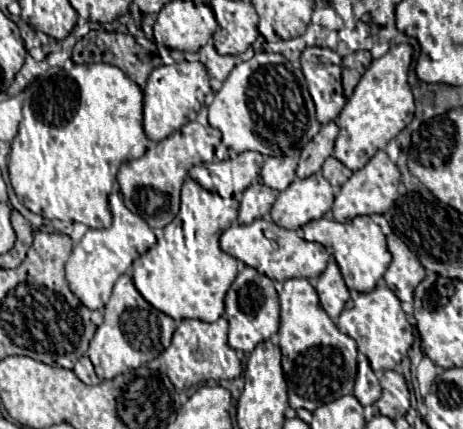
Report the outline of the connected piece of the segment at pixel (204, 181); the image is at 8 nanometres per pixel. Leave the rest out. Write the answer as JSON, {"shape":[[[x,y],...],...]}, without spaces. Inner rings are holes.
{"shape":[[[196,165],[196,167],[192,167],[192,169],[190,169],[190,177],[192,177],[192,179],[198,183],[198,185],[202,185],[204,189],[214,191],[212,177],[210,177],[210,173],[208,173],[208,169],[206,169],[204,165]]]}

